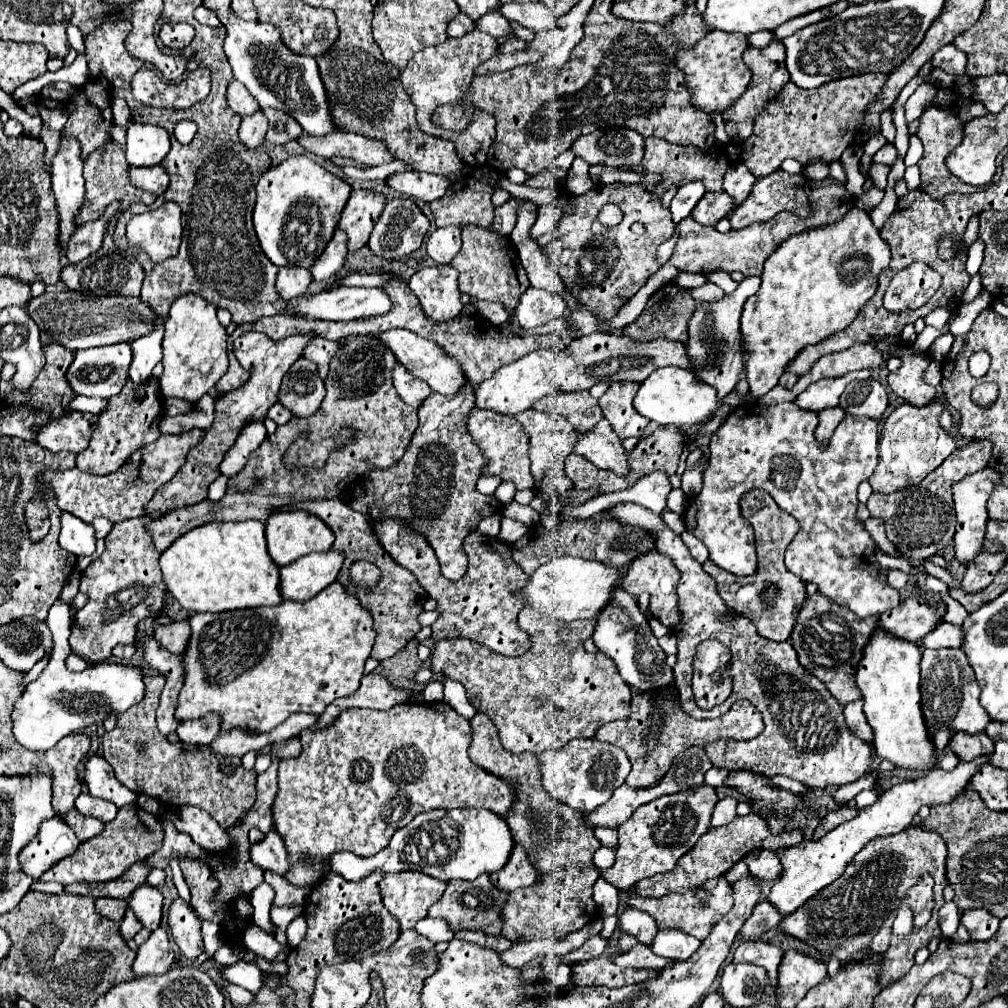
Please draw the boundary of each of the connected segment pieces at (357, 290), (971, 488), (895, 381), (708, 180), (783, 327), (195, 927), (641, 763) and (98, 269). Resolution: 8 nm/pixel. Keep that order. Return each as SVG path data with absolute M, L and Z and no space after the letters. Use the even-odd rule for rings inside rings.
M333 287L313 297L301 299L295 311L305 319L353 321L385 315L391 311L391 307L391 297L379 287Z
M985 467L983 471L969 475L967 479L963 479L963 483L955 485L953 491L953 501L955 501L955 511L957 511L957 531L955 531L955 559L959 563L971 563L981 551L983 551L983 539L985 539L985 527L987 527L987 501L995 489L995 485L999 485L1003 479L1003 475L991 467Z
M905 347L901 355L903 355L903 365L895 373L889 373L887 377L891 391L915 407L923 407L931 403L935 399L937 389L925 383L923 379L929 367L927 353L913 353L911 349Z
M647 137L645 139L645 157L641 159L641 163L637 165L623 165L623 171L633 171L639 175L661 175L661 181L653 187L647 187L647 191L651 195L655 195L657 199L663 199L663 195L675 185L675 187L683 187L689 181L699 181L705 185L705 191L723 191L723 175L729 167L729 161L725 155L709 155L699 147L681 147L681 145L673 145L667 143L665 139L659 137Z
M853 207L837 223L801 231L785 239L765 261L761 289L747 299L741 315L741 333L749 359L745 363L749 395L753 399L771 391L785 365L803 345L845 329L861 307L875 295L879 275L891 263L891 247L881 239L867 211Z
M175 899L169 909L169 927L171 935L181 951L181 965L191 965L203 953L203 939L201 939L201 921L199 917L187 907L183 899Z
M665 687L665 689L635 693L635 697L631 699L631 719L613 721L613 723L599 727L595 733L595 739L621 747L633 765L625 783L629 787L647 789L647 787L657 785L663 779L663 775L669 771L677 753L685 751L687 747L693 747L693 745L707 747L709 743L719 741L719 739L729 739L729 741L731 739L753 739L763 729L765 725L763 725L761 713L747 701L733 703L733 707L717 719L699 721L683 713L677 689Z
M107 229L107 235L103 239L103 247L73 265L65 265L61 271L61 281L71 289L71 291L79 291L83 295L89 297L103 297L103 295L125 295L125 297L139 297L141 295L141 285L145 279L145 271L141 269L141 265L133 259L131 251L121 251L115 243L113 243L113 235L111 229Z

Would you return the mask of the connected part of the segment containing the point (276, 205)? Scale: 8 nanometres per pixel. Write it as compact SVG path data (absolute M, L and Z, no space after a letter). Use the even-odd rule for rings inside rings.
M293 155L267 169L257 183L253 225L263 253L277 267L313 267L333 237L351 185L305 155Z

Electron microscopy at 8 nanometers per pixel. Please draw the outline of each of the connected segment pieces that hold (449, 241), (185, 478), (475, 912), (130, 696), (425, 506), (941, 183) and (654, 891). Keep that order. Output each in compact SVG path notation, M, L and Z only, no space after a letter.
M443 227L431 233L427 239L427 253L429 257L439 263L447 265L461 249L461 229L459 227Z
M257 331L243 333L241 337L235 339L233 353L235 353L237 361L249 369L251 377L243 387L239 387L237 391L231 391L231 395L225 395L223 399L215 401L215 421L207 429L203 443L199 447L191 449L191 453L187 455L187 463L181 467L181 471L171 481L167 481L163 487L159 487L159 491L147 505L149 517L157 519L157 517L163 517L167 511L207 499L209 483L213 483L219 477L219 463L223 461L227 447L231 447L231 443L235 441L235 435L239 435L239 427L243 427L243 419L263 419L265 417L267 407L271 407L277 401L277 393L279 393L283 375L303 355L303 349L313 339L315 339L315 335L303 333L303 335L293 335L287 339L273 341L265 333L257 333Z
M489 873L479 875L475 881L461 881L461 879L447 881L447 889L443 897L431 905L429 917L445 919L451 931L463 931L463 929L479 931L481 929L485 935L501 935L501 929L503 929L501 909L505 907L507 899L509 899L509 893L493 885Z
M55 601L49 609L47 625L53 633L53 655L41 677L29 683L23 695L17 699L13 709L13 735L15 739L31 751L47 751L61 737L85 729L89 725L103 723L109 715L119 717L133 705L139 705L145 697L143 669L133 665L117 663L97 663L82 672L69 671L65 667L67 659L67 637L71 634L71 607Z
M469 379L453 395L431 393L419 407L419 427L399 463L365 475L361 479L365 495L349 501L355 511L371 519L389 515L409 521L415 531L427 535L439 557L441 573L453 581L467 571L467 555L461 547L465 535L477 529L479 519L503 509L495 497L481 495L475 489L483 455L479 455L479 449L471 443L471 435L467 435L465 429L467 411L471 407L475 407L475 385Z
M927 103L923 109L923 115L919 117L919 129L917 129L917 137L921 139L925 153L921 157L921 161L917 163L921 169L921 189L927 191L929 195L935 195L935 199L941 199L943 195L947 195L949 191L959 191L959 193L971 193L971 185L963 183L959 177L955 177L947 165L945 159L947 155L959 147L961 139L963 139L963 125L961 119L949 111L947 107L935 107L933 103Z
M749 813L745 817L735 817L729 825L725 827L711 827L697 843L691 851L687 851L687 855L683 855L679 859L679 875L675 875L675 871L667 871L667 873L659 873L653 875L649 879L641 879L635 885L635 893L639 897L663 897L669 893L679 893L679 891L689 891L693 887L703 885L707 879L719 877L723 875L737 859L743 859L749 851L753 849L779 849L779 847L791 847L803 841L803 831L801 829L793 829L793 831L783 831L779 835L773 835L769 829L769 823L759 815L759 813Z

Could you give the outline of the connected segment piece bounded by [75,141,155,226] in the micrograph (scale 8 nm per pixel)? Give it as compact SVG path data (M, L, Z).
M107 143L107 147L103 151L97 151L95 155L89 155L85 159L85 169L83 169L83 177L85 177L85 191L87 191L87 203L83 203L83 211L77 215L77 225L83 225L87 221L97 219L99 215L103 215L105 205L113 201L113 193L115 197L119 197L123 203L153 203L155 195L145 193L137 187L131 185L131 181L127 179L127 161L125 161L125 151L117 145L117 143Z

